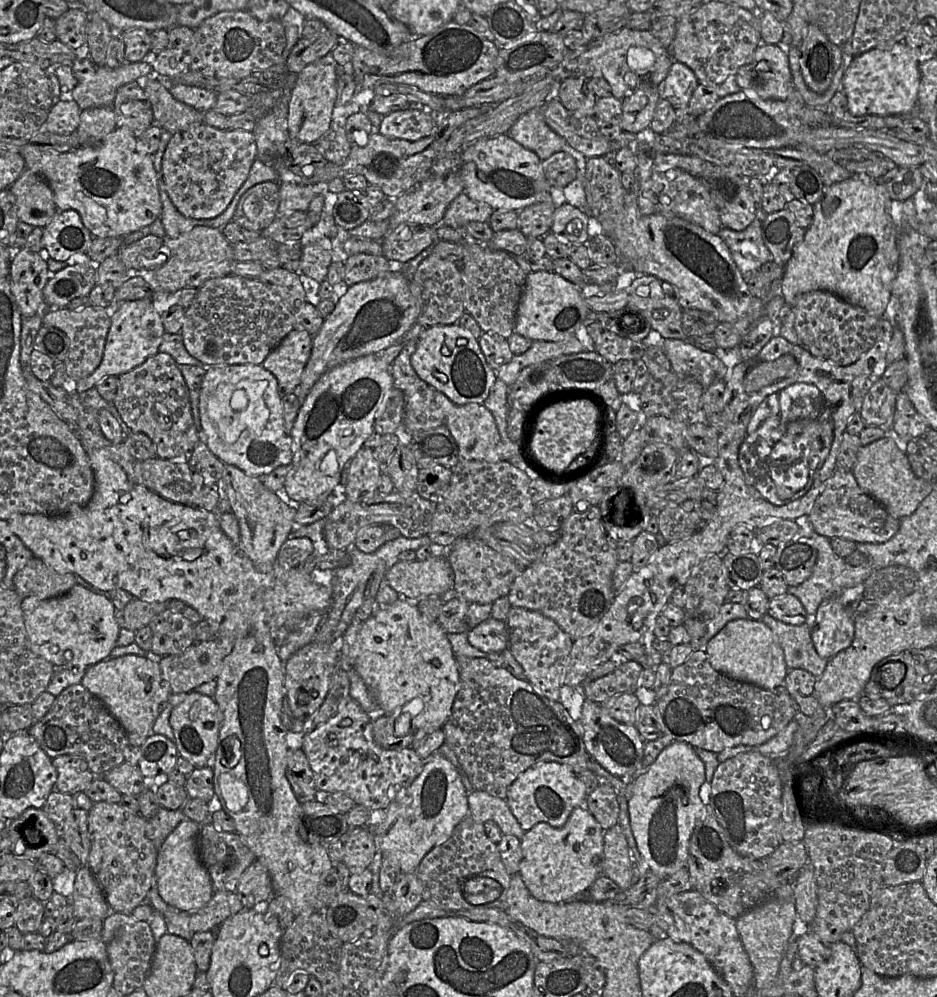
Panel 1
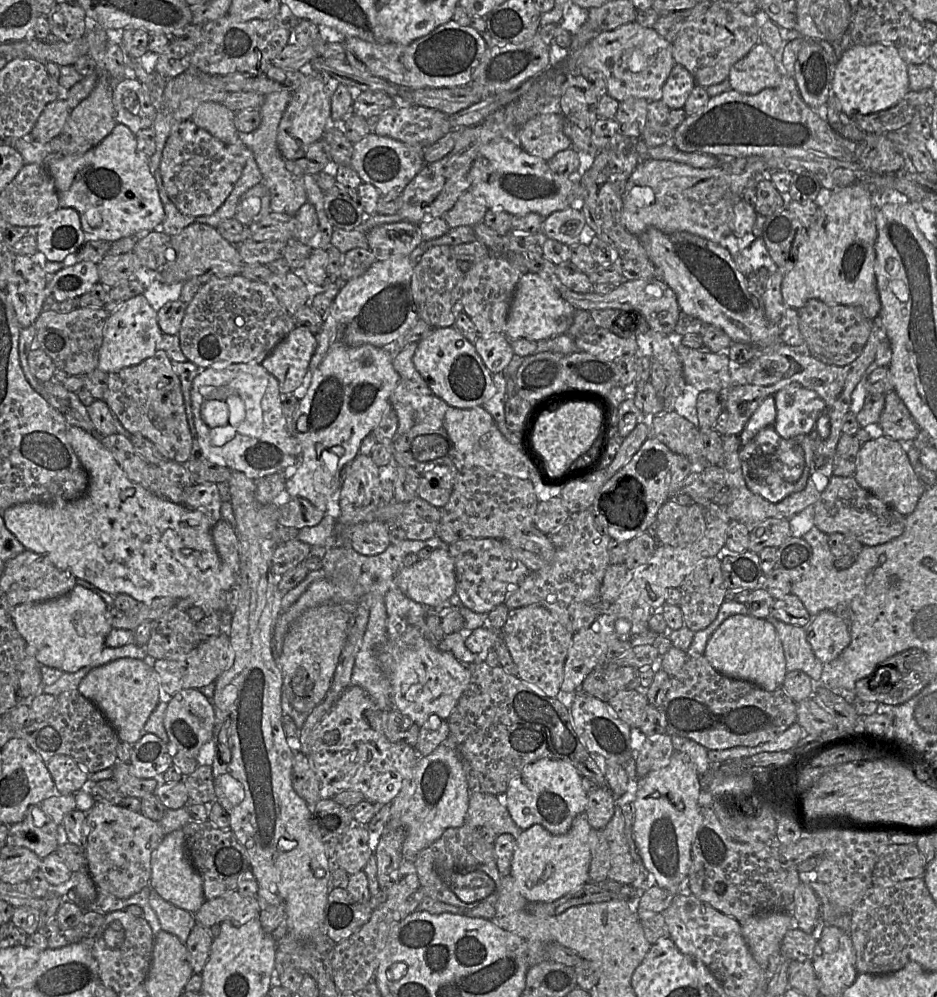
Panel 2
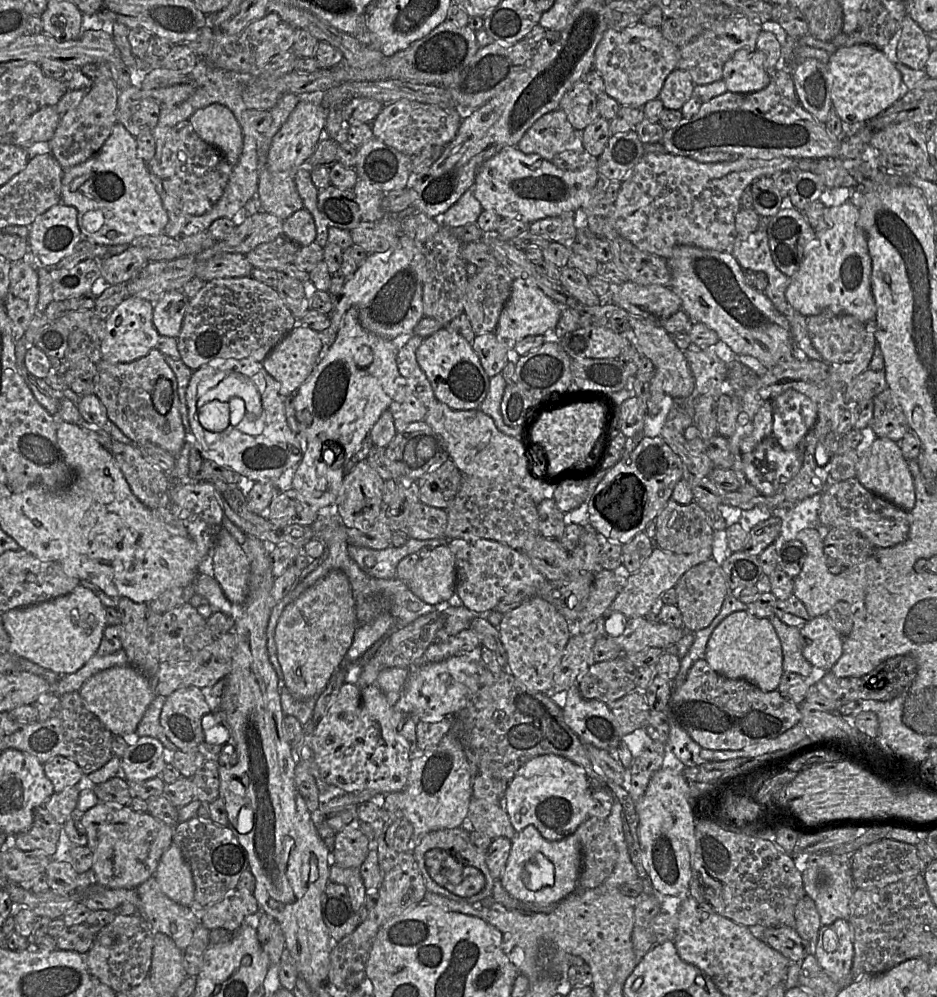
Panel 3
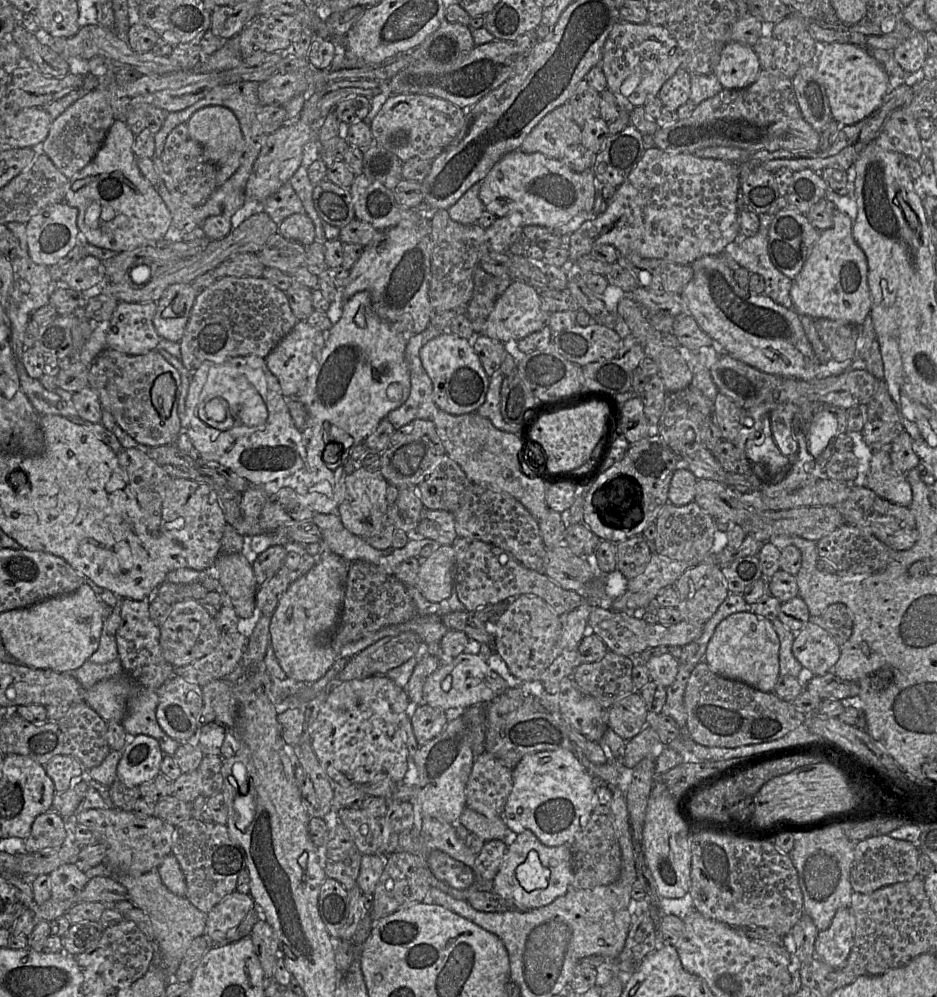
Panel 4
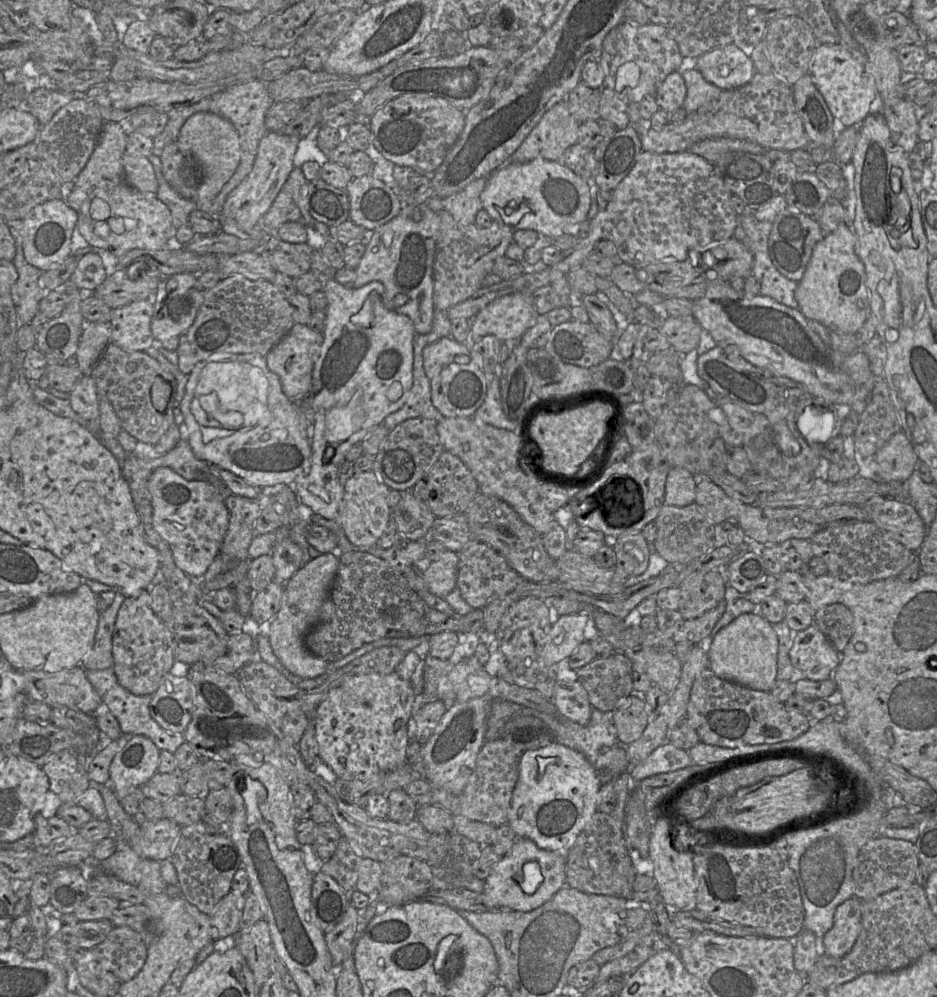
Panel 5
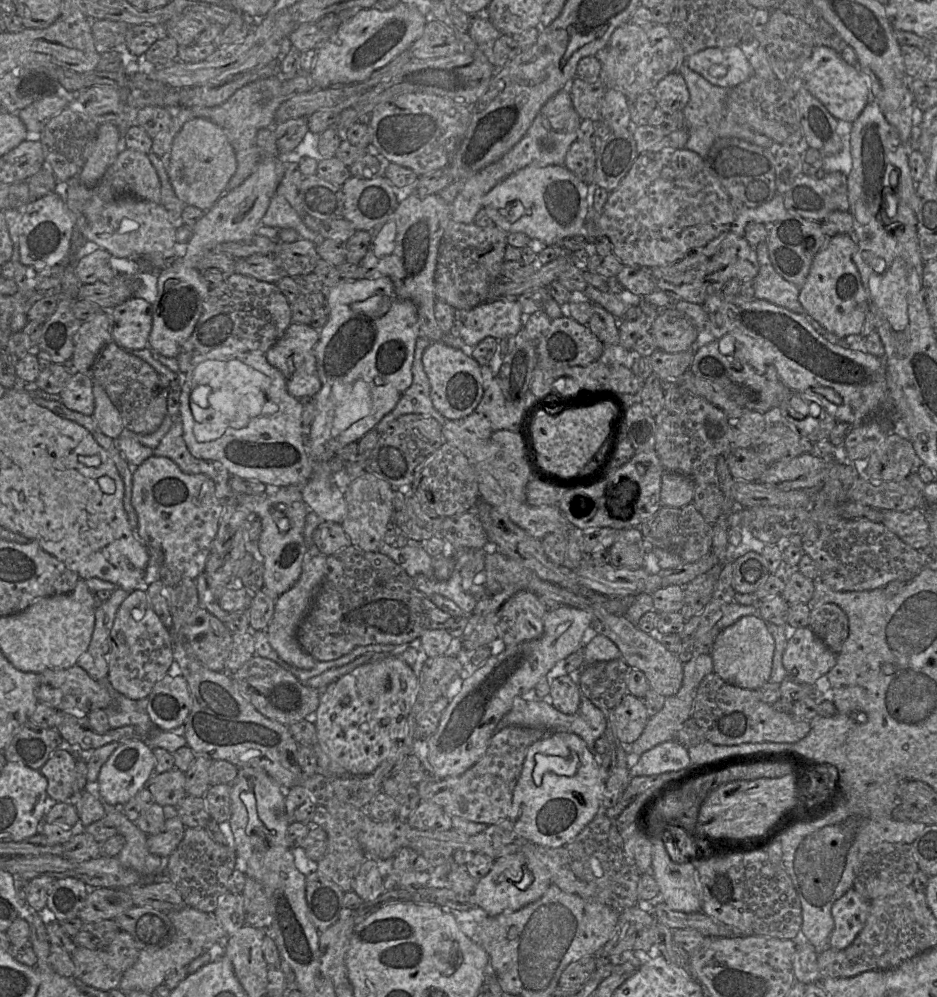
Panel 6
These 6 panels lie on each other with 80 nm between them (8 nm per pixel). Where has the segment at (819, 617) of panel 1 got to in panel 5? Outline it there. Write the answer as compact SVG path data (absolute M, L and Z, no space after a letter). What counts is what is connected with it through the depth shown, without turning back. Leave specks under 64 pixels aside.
M812 624L794 633L789 657L805 679L822 681L833 675L840 663L840 654L819 628Z

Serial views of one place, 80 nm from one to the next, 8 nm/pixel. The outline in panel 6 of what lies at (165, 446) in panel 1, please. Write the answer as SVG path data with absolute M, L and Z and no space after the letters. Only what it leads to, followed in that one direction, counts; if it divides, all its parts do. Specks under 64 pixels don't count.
M115 342L107 344L99 353L91 368L93 383L98 383L106 392L111 402L119 410L125 428L136 434L151 434L163 422L167 414L168 381L160 376L148 363L119 347Z

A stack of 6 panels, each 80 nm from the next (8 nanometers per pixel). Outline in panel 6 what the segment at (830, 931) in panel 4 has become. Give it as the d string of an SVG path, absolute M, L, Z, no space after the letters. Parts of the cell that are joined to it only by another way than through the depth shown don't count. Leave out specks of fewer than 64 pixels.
M854 887L849 889L832 906L834 929L830 935L830 948L843 950L850 946L865 926L870 901Z

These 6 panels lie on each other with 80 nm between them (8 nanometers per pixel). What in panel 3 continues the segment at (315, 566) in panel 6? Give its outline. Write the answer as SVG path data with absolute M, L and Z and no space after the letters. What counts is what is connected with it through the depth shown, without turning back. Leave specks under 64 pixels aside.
M341 570L329 572L284 608L275 628L274 639L285 686L295 699L309 699L319 695L326 688L335 670L344 663L358 627L350 582Z

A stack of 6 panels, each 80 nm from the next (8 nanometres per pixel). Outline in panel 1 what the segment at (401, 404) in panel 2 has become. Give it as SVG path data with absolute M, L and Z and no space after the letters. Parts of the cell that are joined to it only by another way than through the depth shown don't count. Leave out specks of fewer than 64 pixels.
M410 340L391 364L393 386L404 393L405 403L413 394L423 393L428 385L411 366L411 355L416 349L416 342L417 340Z

